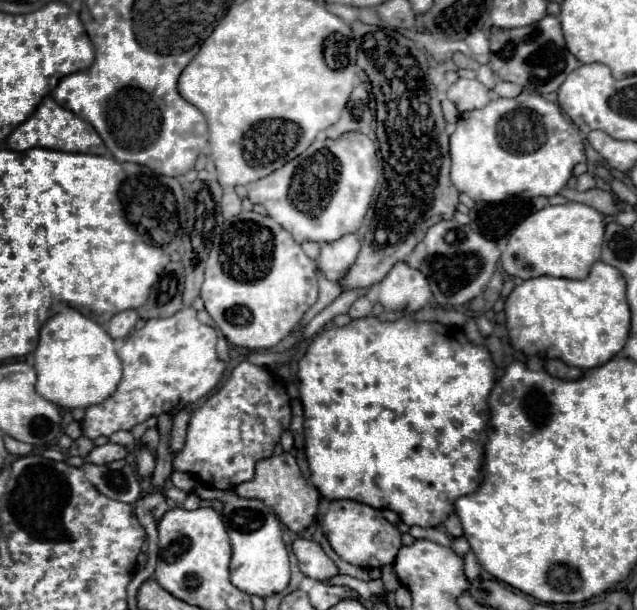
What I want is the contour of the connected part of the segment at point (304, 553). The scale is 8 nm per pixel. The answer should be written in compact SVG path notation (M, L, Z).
M296 538L292 542L292 552L298 558L298 566L300 570L316 580L328 580L332 576L338 574L336 564L326 556L326 552L322 550L322 546L314 540L306 540L306 538Z

